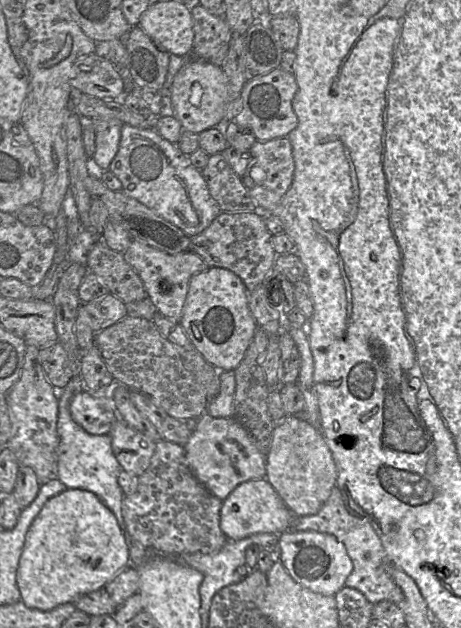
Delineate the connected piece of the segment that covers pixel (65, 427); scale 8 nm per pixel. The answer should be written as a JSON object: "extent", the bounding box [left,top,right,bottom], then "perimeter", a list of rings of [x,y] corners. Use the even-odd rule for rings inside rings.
{"extent":[58,389,151,569],"perimeter":[[[63,389],[58,398],[58,479],[67,489],[81,489],[94,493],[113,513],[129,547],[130,565],[138,569],[146,562],[151,552],[132,540],[126,531],[122,512],[124,495],[118,484],[121,467],[114,456],[111,437],[109,435],[91,435],[73,421],[70,414],[70,403],[74,394],[71,389]]]}

